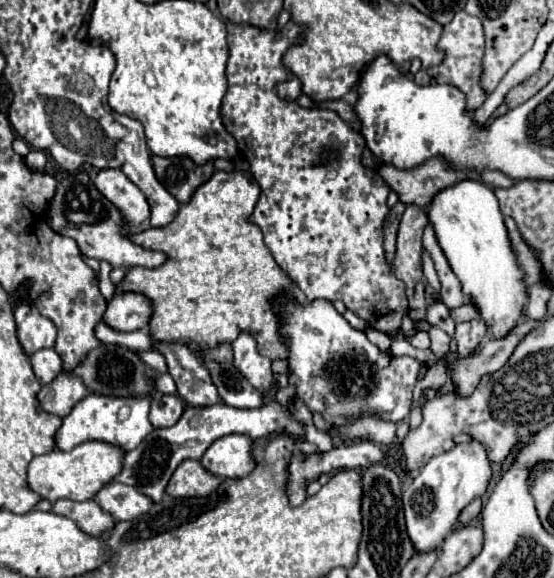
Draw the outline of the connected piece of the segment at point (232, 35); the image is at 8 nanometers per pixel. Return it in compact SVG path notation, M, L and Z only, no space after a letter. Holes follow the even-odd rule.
M225 20L225 26L227 26L227 42L229 42L229 50L231 50L231 56L229 56L229 62L227 62L227 80L229 80L229 88L227 88L227 94L223 98L223 104L221 104L221 118L223 118L223 124L225 128L237 138L241 140L243 144L243 154L249 154L251 160L249 160L249 166L251 166L251 174L253 178L259 182L261 186L261 198L255 206L255 212L251 216L251 222L255 222L261 230L263 230L263 236L265 236L265 244L269 248L269 252L273 254L275 262L287 272L287 276L291 280L297 282L299 290L303 290L305 298L307 300L315 300L315 298L321 298L321 300L329 300L329 302L335 302L335 300L343 300L343 304L347 306L347 310L355 312L359 318L365 318L369 322L371 328L379 330L379 332L385 332L385 334L393 334L401 328L401 320L403 316L407 314L407 296L405 296L405 284L401 280L395 278L395 274L391 272L391 266L387 266L387 258L385 258L385 248L383 248L383 220L389 212L389 206L387 206L387 196L391 192L391 188L387 186L387 182L379 176L379 172L375 168L367 168L363 166L361 162L361 154L363 154L363 148L365 148L365 138L355 132L345 120L339 118L337 112L331 112L331 110L307 110L307 108L301 108L299 104L293 104L293 102L287 102L287 100L281 100L277 96L277 84L293 78L293 72L283 64L283 56L285 52L295 46L295 44L301 44L303 42L303 28L289 20L283 28L279 30L261 30L257 26L251 26L251 24L231 24L229 20ZM325 150L331 150L335 154L333 160L327 160L325 156Z

